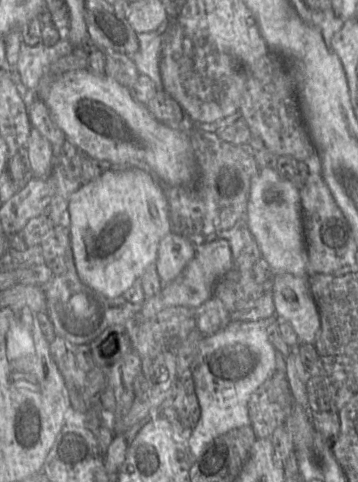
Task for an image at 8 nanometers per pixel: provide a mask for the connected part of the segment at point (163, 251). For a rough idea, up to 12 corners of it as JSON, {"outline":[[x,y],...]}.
{"outline":[[172,232],[155,262],[162,285],[175,280],[196,247]]}

